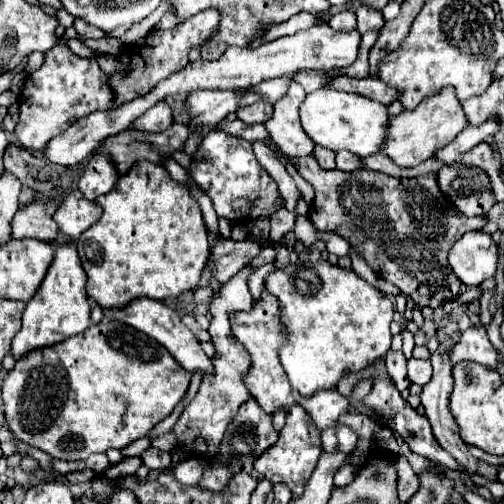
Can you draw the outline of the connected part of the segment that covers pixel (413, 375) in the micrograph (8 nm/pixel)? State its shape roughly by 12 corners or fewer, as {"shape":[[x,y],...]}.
{"shape":[[408,361],[408,379],[424,387],[432,379],[432,363]]}

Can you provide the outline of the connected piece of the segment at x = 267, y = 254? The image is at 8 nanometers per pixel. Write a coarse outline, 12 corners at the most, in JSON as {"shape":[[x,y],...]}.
{"shape":[[264,247],[250,265],[260,267],[276,261],[274,247]]}

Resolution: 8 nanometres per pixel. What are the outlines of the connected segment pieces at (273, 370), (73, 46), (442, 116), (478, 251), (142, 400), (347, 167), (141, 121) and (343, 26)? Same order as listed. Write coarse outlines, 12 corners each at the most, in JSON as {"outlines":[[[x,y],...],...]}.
{"outlines":[[[262,289],[250,311],[230,315],[250,367],[244,383],[266,413],[288,407],[278,363],[278,301]],[[54,45],[20,95],[14,135],[42,149],[112,107],[100,53]],[[452,87],[388,119],[380,153],[416,167],[466,117]],[[470,231],[452,245],[448,263],[464,285],[494,275],[498,245]],[[114,319],[22,355],[18,441],[80,461],[168,417],[190,373]],[[336,151],[336,167],[354,171],[362,167],[362,157]],[[156,103],[130,129],[162,133],[172,125],[170,109]],[[352,11],[334,15],[328,25],[336,31],[356,29]]]}

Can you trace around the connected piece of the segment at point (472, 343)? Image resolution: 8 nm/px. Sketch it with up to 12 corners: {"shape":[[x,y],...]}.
{"shape":[[470,327],[450,352],[452,366],[460,361],[496,365],[484,327]]}

